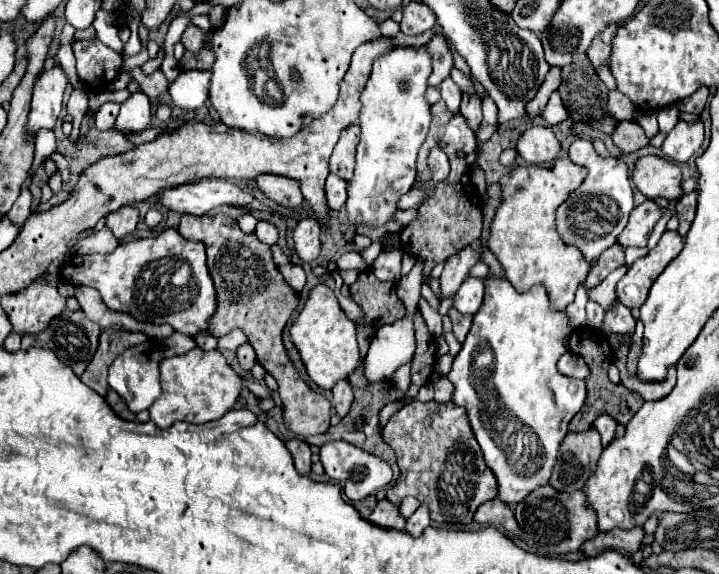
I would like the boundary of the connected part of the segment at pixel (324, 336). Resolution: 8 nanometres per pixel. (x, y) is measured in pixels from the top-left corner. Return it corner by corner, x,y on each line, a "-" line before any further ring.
318,284
310,292
302,312
298,314
298,318
290,328
290,340
296,346
310,380
322,390
330,390
332,384
348,378
348,374
352,374
356,370
356,364
360,362
360,352
356,344
356,326
350,318
346,318
336,296
324,284

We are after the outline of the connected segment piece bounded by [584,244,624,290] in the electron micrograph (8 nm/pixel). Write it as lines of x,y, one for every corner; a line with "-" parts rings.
614,244
614,246
608,248
606,252
602,252
602,256
598,258
598,262
592,266
588,278
584,280
584,288
586,288
586,290
594,288
594,286
600,284
612,270
616,270
616,268
622,266
622,264
624,264
624,250
622,250
618,244

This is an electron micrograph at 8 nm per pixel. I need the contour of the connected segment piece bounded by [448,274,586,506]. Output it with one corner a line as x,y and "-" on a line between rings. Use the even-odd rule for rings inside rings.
486,276
486,292
484,292
484,304
482,304
482,308
474,314
474,320
472,320
472,328
470,328
470,332
468,332
468,336
466,336
466,340
464,340
464,344
462,344
462,350
458,352
458,356
454,358
454,364
452,364
452,372
448,374
448,380
454,384
454,398
452,398
452,402
454,404
458,404
458,406
464,406
466,408
466,412
468,412
468,418
470,418
470,424
472,424
472,430
474,430
474,436
476,436
476,440
478,440
478,444
480,444
480,448
482,448
482,452
484,452
484,460
486,460
486,464
490,466
490,470
494,472
494,476
498,478
498,498
504,502
504,504
518,504
518,502
522,502
534,488
538,488
538,486
544,486
544,484
548,484
548,476
550,476
550,472
552,472
552,468
554,468
554,464
556,464
556,456
558,456
558,448
560,448
560,444
562,444
562,440
564,440
564,436
566,436
566,432
568,432
568,424
570,424
570,420
580,412
580,408
584,406
584,400
586,400
586,384
584,384
584,380
574,380
574,378
568,378
568,376
564,376
564,374
560,374
558,372
558,368
556,368
556,362
558,362
558,358
562,356
562,354
566,354
568,352
568,338
570,338
570,326
568,326
568,322
566,322
566,314
564,312
558,312
558,310
554,310
552,306
550,306
550,300
548,300
548,292
546,292
546,288
542,286
542,284
536,284
536,286
532,286
528,292
516,292
514,288
512,288
512,284
504,278
504,276
-
478,346
486,346
490,352
492,352
492,356
496,356
494,360
492,360
492,366
490,366
490,372
488,372
488,376
486,376
486,372
482,374
482,376
478,376
478,368
474,366
474,350
478,348
-
486,390
490,392
490,394
494,394
496,396
496,400
498,400
498,406
500,408
504,408
506,412
508,412
508,416
506,416
506,420
518,420
518,422
522,422
522,424
526,424
528,426
528,430
512,430
512,436
510,436
510,430
502,430
502,432
498,432
498,430
494,430
494,426
490,428
488,424
490,424
490,420
486,418
486,416
482,416
482,414
486,414
488,412
488,402
486,402
-
506,436
510,436
510,442
504,442
502,438
506,438

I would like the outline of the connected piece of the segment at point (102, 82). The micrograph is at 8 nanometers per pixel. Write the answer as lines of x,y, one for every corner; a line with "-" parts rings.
98,38
72,42
78,60
78,76
92,90
104,90
116,76
122,64
122,54
102,44

